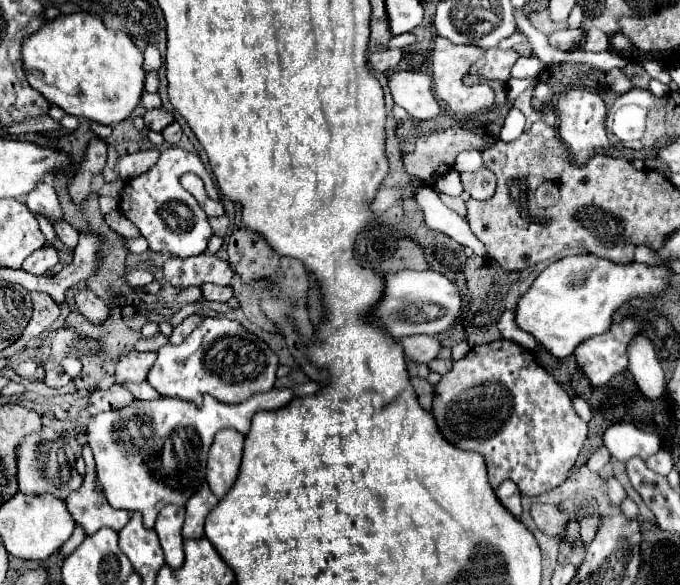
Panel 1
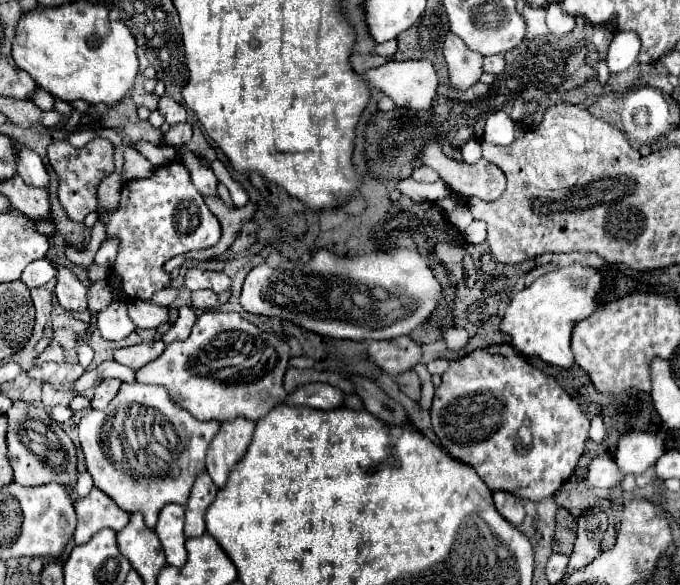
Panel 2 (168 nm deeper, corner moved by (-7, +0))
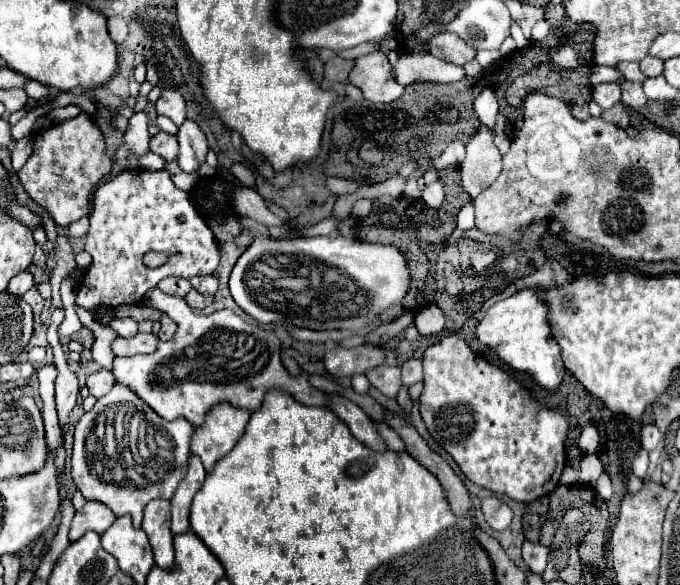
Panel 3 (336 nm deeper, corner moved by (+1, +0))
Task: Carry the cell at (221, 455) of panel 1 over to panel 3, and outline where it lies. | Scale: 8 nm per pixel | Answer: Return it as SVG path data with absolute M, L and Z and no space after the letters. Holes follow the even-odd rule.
M216 405L202 427L196 427L190 449L202 459L206 473L214 469L216 461L222 459L242 437L248 425L250 413L232 405Z

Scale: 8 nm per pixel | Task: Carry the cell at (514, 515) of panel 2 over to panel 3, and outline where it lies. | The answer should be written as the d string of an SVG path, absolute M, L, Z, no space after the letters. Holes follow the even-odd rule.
M498 497L482 499L482 513L494 531L504 531L512 523L512 509Z

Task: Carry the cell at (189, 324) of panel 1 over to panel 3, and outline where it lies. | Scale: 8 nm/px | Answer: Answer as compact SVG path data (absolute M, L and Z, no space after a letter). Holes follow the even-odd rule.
M162 315L160 323L162 323L162 329L160 329L160 333L158 333L160 341L168 341L168 339L172 339L174 333L176 333L176 325L174 325L174 321L170 321L168 315Z

